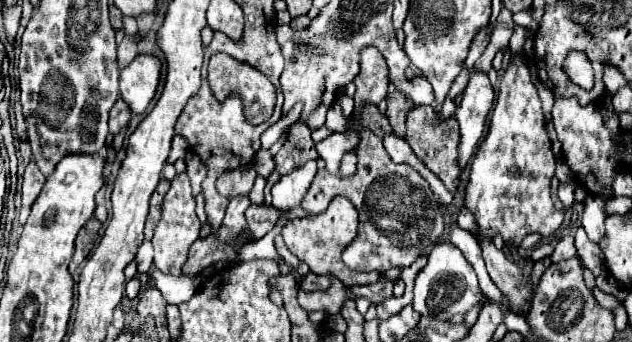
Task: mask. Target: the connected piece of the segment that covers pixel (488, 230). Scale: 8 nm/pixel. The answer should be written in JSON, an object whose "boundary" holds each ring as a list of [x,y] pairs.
{"boundary":[[[522,53],[512,55],[500,81],[500,93],[492,109],[488,135],[476,151],[466,187],[466,207],[474,211],[480,235],[494,237],[500,233],[504,241],[518,247],[528,233],[548,237],[560,229],[564,211],[556,209],[552,201],[554,165],[538,91],[530,83],[530,71]]]}

